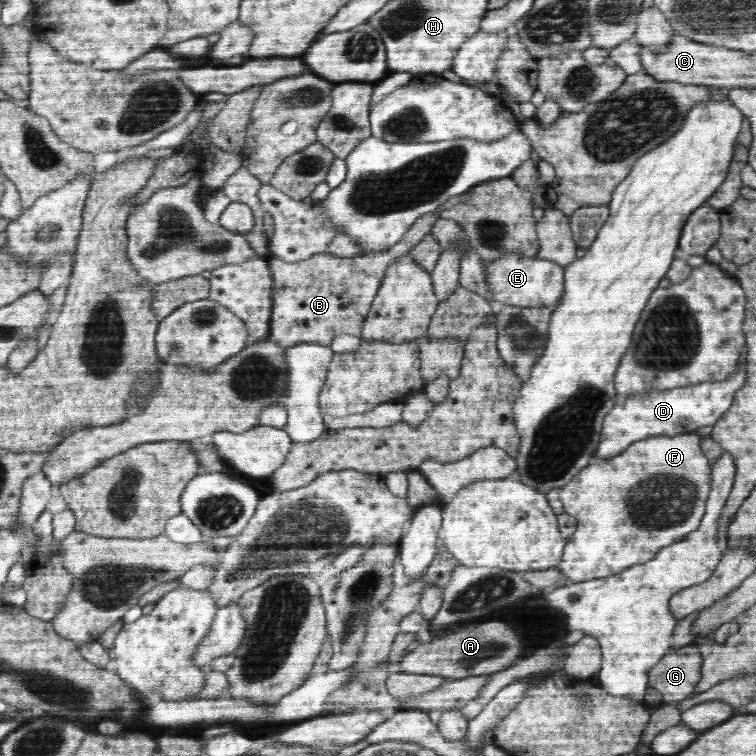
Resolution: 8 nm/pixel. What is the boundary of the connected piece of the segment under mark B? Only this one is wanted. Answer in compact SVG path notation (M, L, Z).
M434 211L423 214L412 225L398 244L384 252L338 258L320 253L310 258L288 263L281 258L268 257L273 280L273 304L270 318L270 338L280 346L289 347L300 343L318 343L330 346L339 334L361 336L362 324L378 294L386 269L398 257L408 255L438 220Z

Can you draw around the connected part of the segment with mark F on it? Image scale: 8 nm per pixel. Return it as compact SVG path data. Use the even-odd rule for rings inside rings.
M695 432L669 437L649 436L633 442L620 454L609 459L592 459L560 490L564 512L578 521L576 532L567 540L562 562L556 567L565 574L569 584L606 578L626 571L626 568L653 560L658 550L678 543L698 530L711 489L710 460L700 449L700 437Z

